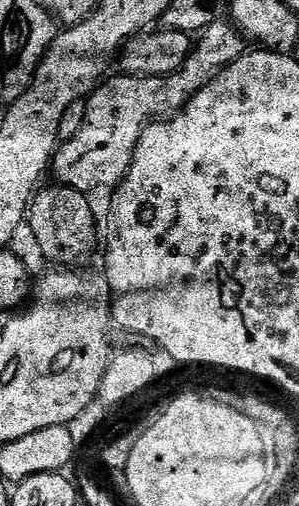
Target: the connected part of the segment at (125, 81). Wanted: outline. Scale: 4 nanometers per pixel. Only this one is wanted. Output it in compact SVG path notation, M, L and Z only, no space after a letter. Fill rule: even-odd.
M224 19L210 24L198 40L189 59L175 73L142 77L124 73L122 77L109 78L97 87L87 98L80 131L72 139L61 142L55 150L50 168L52 177L54 173L53 180L84 194L106 187L115 188L130 170L143 129L156 120L179 112L212 78L246 53L245 38L231 22Z

